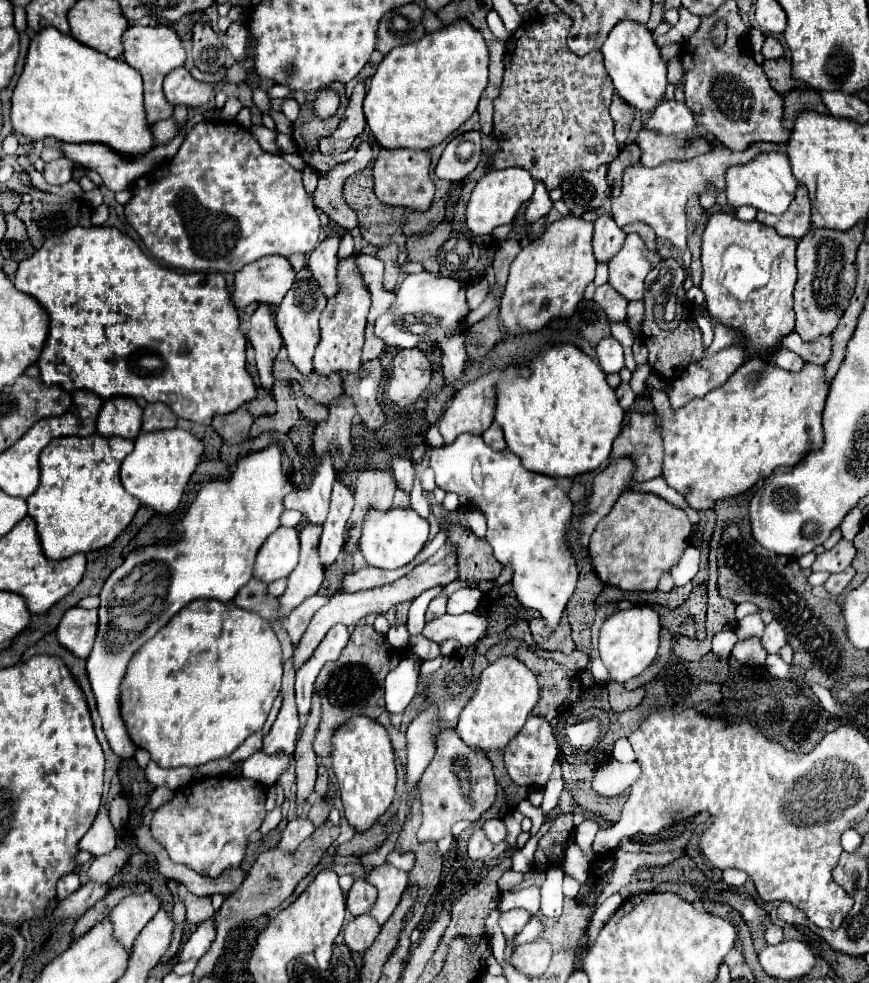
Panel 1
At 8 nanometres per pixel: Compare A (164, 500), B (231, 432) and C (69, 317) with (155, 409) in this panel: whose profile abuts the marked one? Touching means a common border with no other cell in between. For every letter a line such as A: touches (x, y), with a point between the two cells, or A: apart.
A: touches (158, 430)
B: apart
C: touches (165, 404)

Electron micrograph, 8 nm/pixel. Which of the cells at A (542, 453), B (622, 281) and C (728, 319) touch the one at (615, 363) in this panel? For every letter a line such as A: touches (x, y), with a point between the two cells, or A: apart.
A: touches (601, 368)
B: apart
C: apart

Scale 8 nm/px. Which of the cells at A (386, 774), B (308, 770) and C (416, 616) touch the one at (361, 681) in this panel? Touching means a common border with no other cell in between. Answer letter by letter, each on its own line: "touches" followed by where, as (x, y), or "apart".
A: touches (344, 723)
B: touches (318, 724)
C: apart

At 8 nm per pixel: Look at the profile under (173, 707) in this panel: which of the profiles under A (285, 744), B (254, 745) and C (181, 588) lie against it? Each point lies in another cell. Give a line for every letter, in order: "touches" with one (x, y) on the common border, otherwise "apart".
A: touches (281, 656)
B: touches (247, 738)
C: touches (139, 648)

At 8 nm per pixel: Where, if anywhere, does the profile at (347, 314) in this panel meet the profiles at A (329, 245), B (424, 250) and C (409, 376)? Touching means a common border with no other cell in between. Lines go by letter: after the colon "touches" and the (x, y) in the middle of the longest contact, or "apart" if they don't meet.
A: touches (336, 280)
B: apart
C: apart

